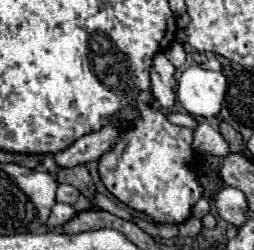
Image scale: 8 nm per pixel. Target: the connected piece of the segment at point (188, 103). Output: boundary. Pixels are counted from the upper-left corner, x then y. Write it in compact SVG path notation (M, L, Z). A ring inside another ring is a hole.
M192 65L178 79L178 101L190 115L212 119L222 109L226 87L226 77L220 71Z

